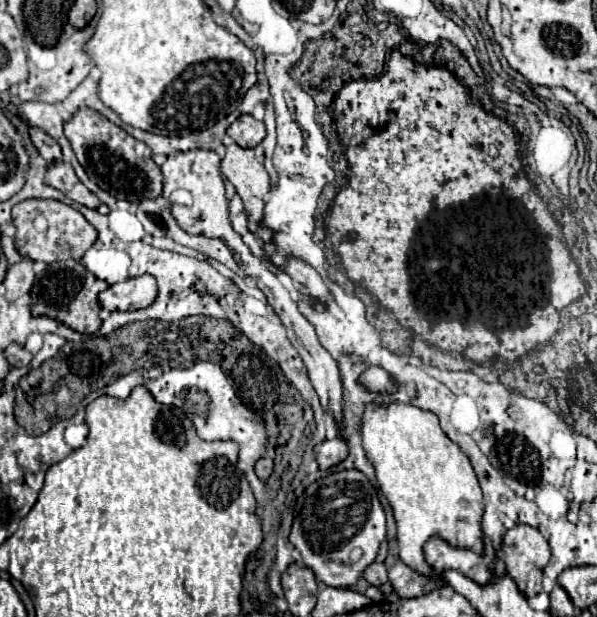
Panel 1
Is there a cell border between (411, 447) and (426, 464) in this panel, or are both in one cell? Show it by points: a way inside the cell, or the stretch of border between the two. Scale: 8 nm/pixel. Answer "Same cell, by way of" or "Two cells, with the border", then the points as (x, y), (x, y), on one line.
Same cell, by way of (421, 453)

